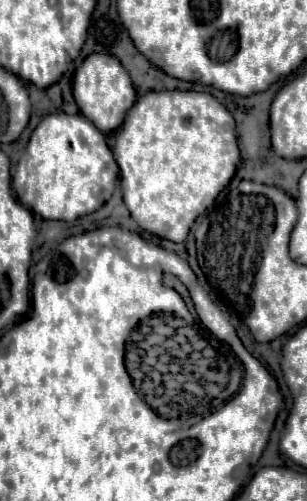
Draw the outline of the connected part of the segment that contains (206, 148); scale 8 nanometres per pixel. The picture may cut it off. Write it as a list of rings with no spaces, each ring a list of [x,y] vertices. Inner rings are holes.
[[[150,91],[134,103],[134,109],[126,115],[126,121],[116,131],[114,159],[120,167],[120,185],[124,191],[124,203],[132,219],[148,233],[162,239],[182,243],[188,235],[188,227],[202,215],[230,183],[240,165],[240,151],[236,139],[236,123],[228,109],[208,93],[196,91]]]

